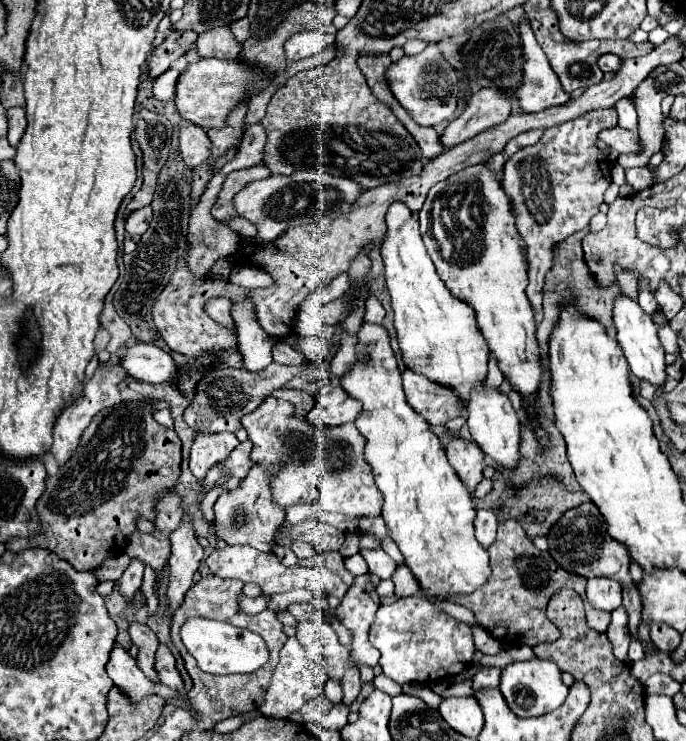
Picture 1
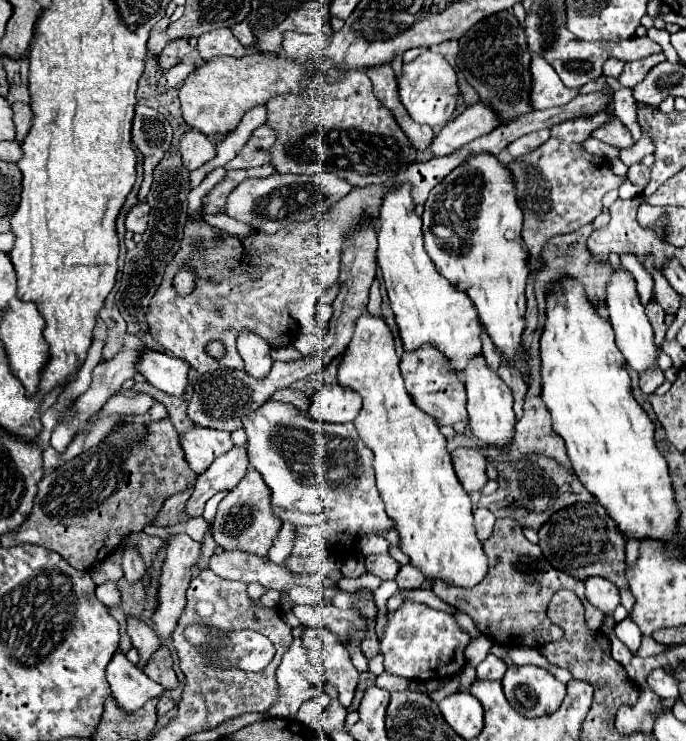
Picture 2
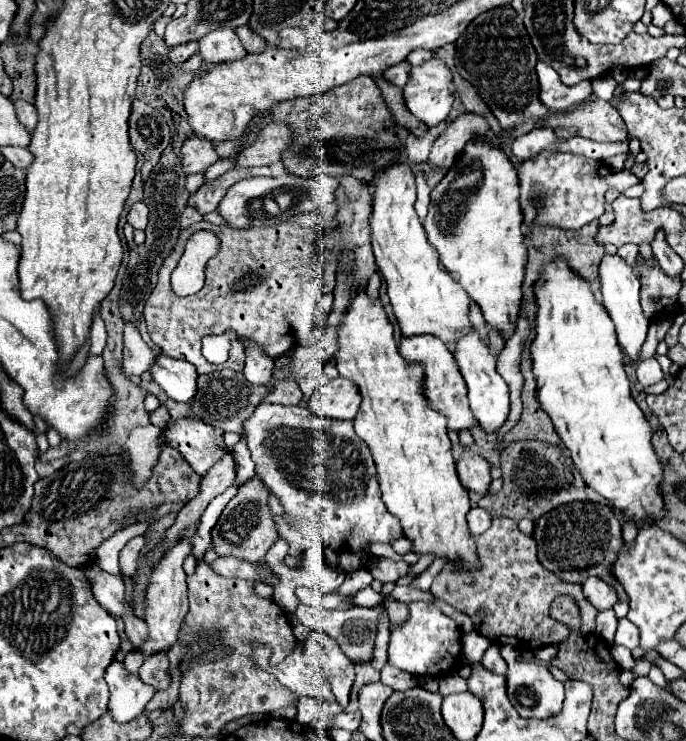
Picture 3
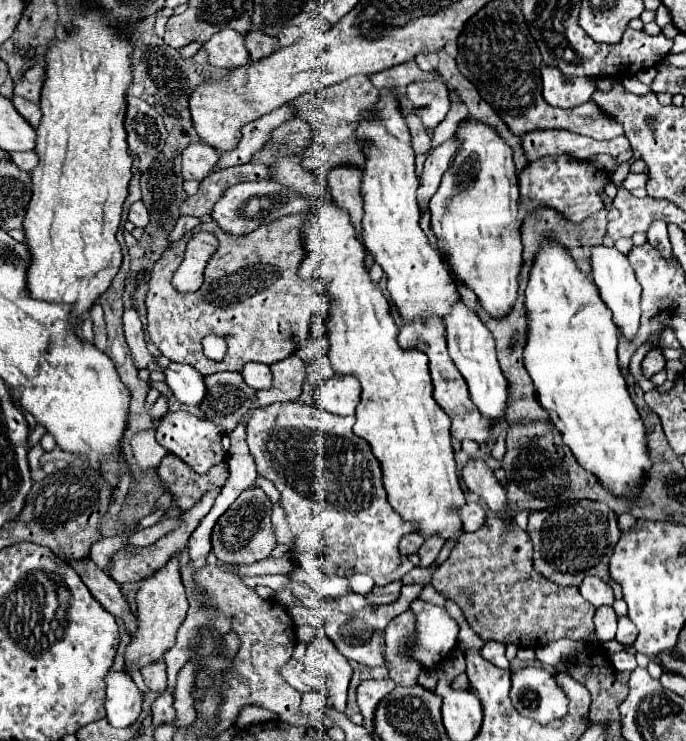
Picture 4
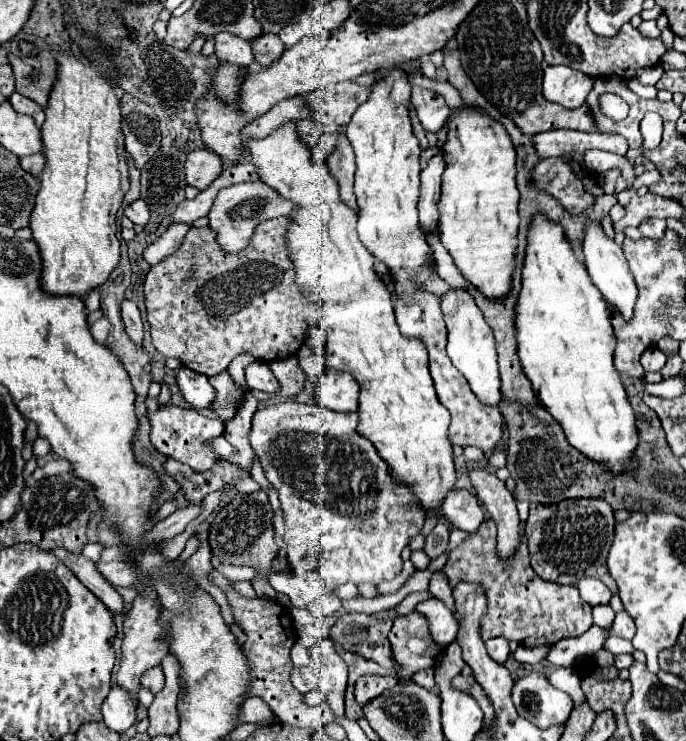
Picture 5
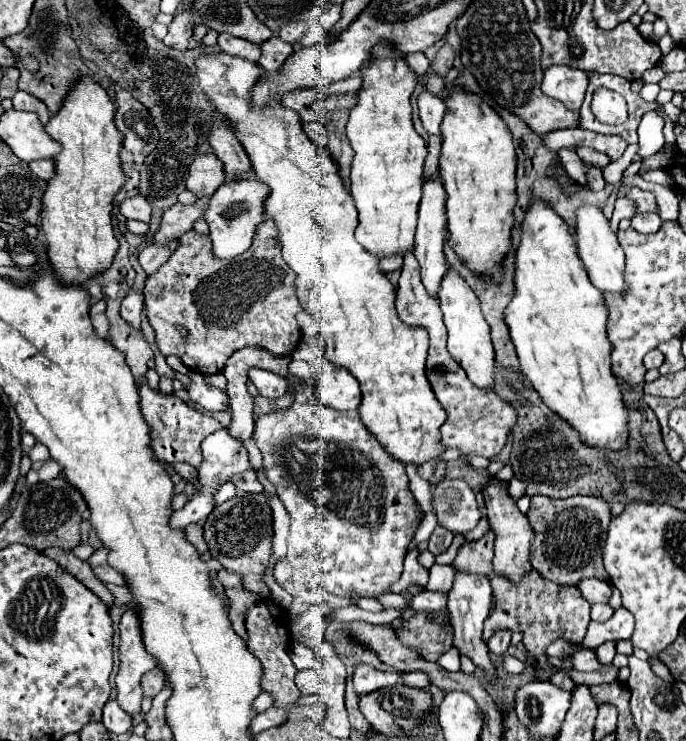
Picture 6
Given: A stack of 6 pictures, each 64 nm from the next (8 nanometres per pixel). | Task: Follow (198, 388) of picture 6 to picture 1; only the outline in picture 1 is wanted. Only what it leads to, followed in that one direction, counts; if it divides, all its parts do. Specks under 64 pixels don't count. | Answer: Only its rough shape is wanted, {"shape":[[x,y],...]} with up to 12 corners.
{"shape":[[136,344],[120,358],[126,372],[148,384],[174,384],[172,356]]}

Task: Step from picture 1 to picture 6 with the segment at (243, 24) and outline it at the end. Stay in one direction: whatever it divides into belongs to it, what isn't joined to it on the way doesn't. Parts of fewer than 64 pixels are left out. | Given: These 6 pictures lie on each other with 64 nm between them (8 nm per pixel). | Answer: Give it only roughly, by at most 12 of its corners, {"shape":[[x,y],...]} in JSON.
{"shape":[[278,36],[266,40],[258,64],[270,74],[294,50]]}

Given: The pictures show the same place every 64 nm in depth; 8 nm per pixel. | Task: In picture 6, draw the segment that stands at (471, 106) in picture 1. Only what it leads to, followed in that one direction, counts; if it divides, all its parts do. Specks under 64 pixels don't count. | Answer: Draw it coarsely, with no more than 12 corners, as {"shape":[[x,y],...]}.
{"shape":[[438,174],[422,186],[416,258],[436,296],[446,272],[444,198]]}

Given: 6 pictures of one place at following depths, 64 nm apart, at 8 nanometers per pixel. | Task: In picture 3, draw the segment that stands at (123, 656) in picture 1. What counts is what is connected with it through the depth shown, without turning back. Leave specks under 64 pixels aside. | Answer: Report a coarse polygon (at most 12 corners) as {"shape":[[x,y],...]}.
{"shape":[[112,662],[104,680],[118,724],[140,716],[156,692]]}

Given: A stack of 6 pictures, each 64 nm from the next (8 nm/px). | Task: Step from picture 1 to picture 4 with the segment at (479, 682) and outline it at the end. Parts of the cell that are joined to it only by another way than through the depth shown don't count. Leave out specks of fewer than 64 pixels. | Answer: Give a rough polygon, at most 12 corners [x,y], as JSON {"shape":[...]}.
{"shape":[[486,642],[482,656],[498,668],[508,668],[506,644]]}

